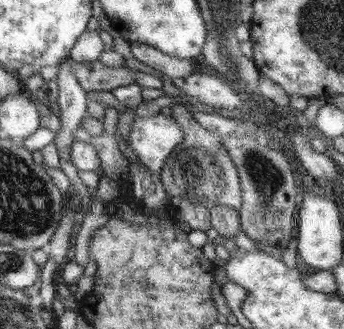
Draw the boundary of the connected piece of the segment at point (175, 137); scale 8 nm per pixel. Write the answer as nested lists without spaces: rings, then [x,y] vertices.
[[[161,111],[135,119],[129,132],[130,145],[153,174],[161,172],[165,160],[183,143],[183,127]]]

